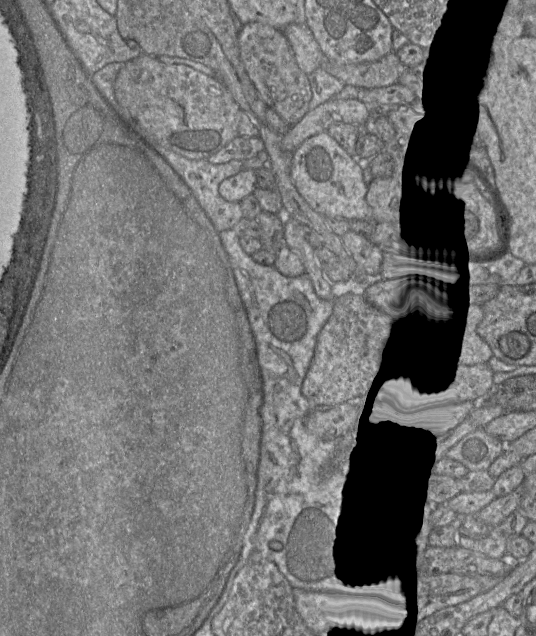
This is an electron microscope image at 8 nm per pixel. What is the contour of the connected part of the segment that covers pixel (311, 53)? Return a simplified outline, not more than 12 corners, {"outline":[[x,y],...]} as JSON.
{"outline":[[289,24],[287,38],[299,68],[310,74],[326,59],[312,31]]}

